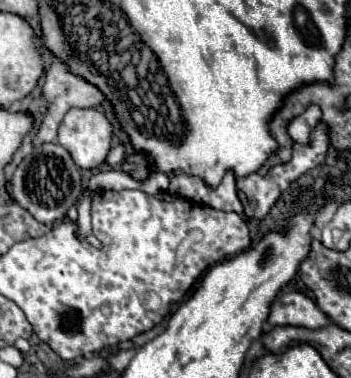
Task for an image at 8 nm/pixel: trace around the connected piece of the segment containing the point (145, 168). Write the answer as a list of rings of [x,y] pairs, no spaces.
[[[132,152],[130,156],[126,156],[126,160],[120,166],[126,174],[130,174],[134,180],[146,180],[152,172],[154,172],[154,164],[150,160],[148,154],[144,152]]]

